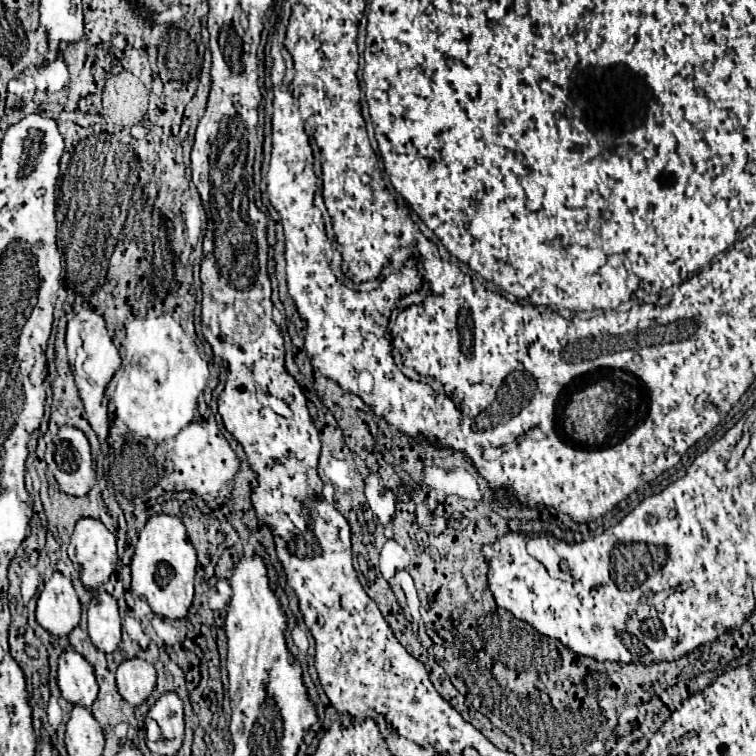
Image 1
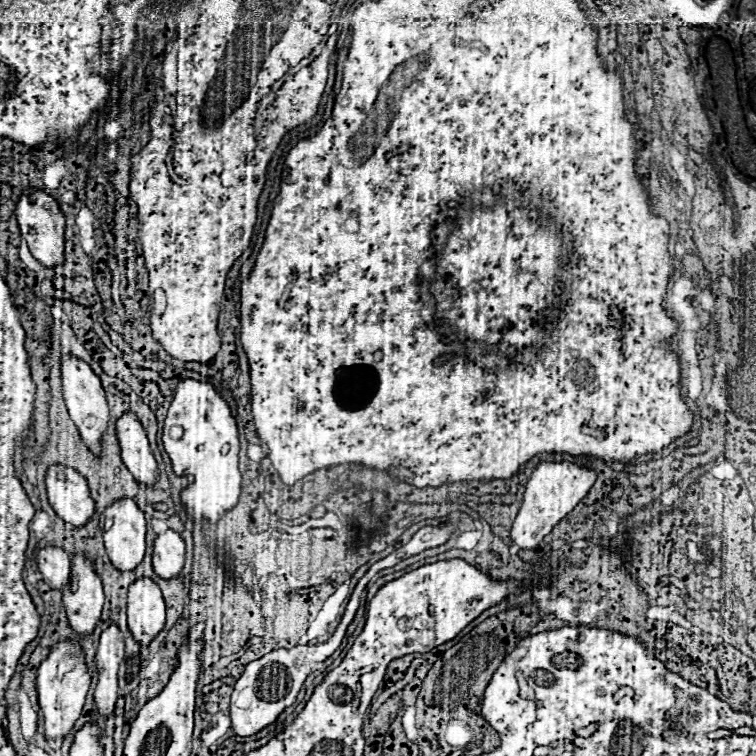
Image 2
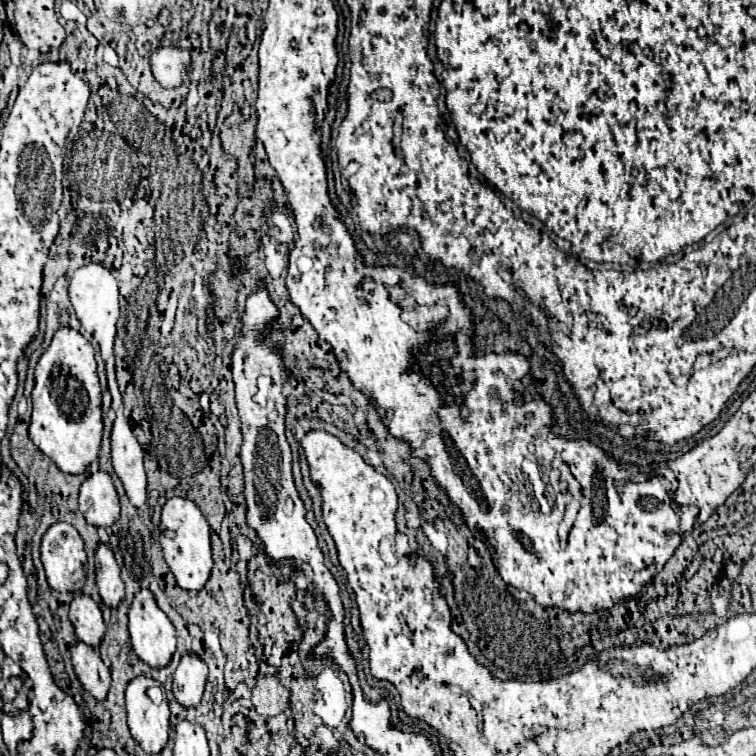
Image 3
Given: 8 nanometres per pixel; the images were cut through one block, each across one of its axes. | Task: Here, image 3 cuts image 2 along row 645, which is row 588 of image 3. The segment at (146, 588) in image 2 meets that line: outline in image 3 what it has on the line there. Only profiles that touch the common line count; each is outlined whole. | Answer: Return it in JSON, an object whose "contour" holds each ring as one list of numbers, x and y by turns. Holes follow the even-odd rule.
{"contour":[[142,588,130,606,128,612,128,628,130,628,130,642,132,650,150,666,166,666,176,650,176,630,170,618,158,608,154,594,148,588]]}

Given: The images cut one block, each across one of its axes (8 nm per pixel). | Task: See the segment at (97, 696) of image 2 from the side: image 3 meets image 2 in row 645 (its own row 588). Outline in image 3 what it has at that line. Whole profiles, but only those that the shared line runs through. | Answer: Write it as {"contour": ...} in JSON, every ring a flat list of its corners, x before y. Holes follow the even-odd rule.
{"contour":[[98,542,96,548,96,584,100,598,106,606,116,608,124,598,124,582,120,576,120,566,108,542]]}

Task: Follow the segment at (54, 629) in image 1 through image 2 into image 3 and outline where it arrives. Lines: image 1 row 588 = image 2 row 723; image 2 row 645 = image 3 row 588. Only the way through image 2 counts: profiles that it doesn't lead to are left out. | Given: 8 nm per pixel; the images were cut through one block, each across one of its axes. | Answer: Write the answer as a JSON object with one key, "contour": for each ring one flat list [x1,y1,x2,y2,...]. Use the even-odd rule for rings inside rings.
{"contour":[[56,522,42,536,42,564,48,584,60,592,80,590,72,576,86,566,84,542,78,530,66,522]]}

